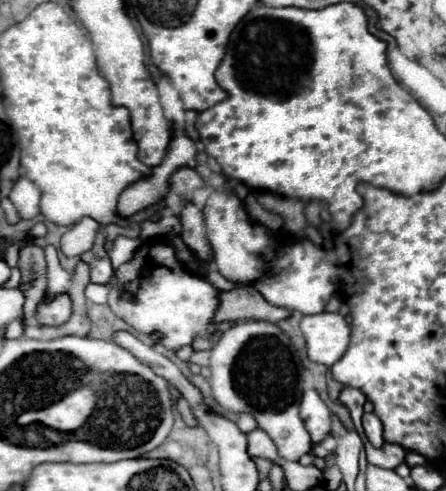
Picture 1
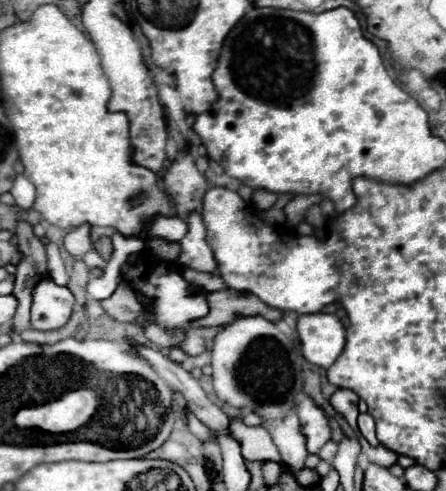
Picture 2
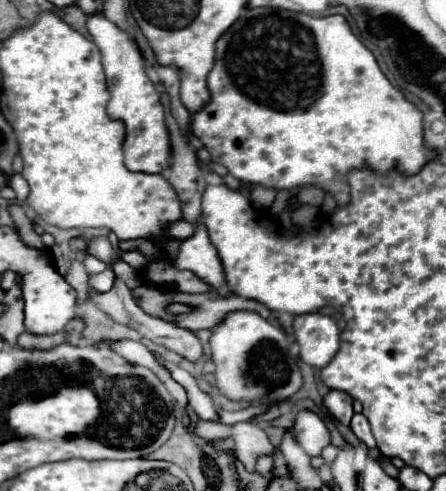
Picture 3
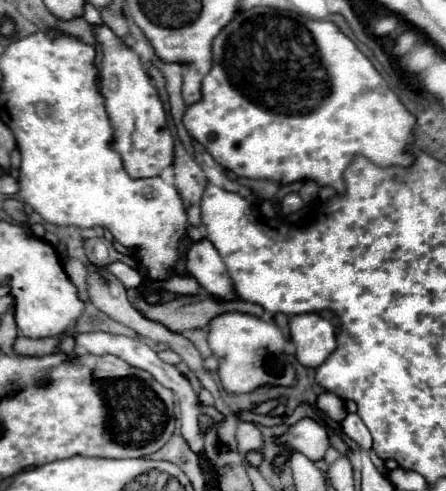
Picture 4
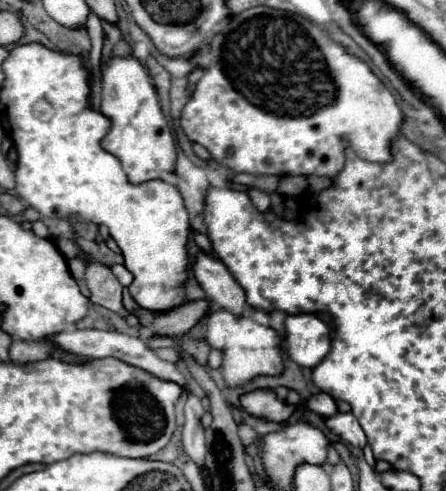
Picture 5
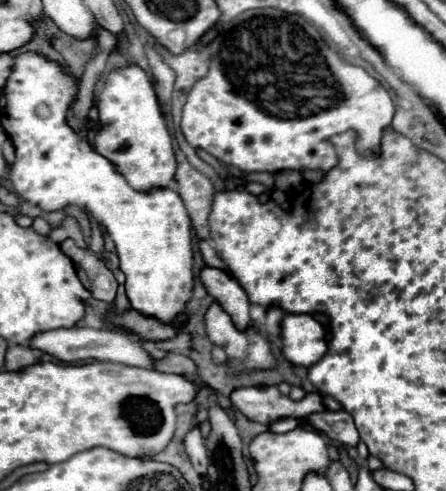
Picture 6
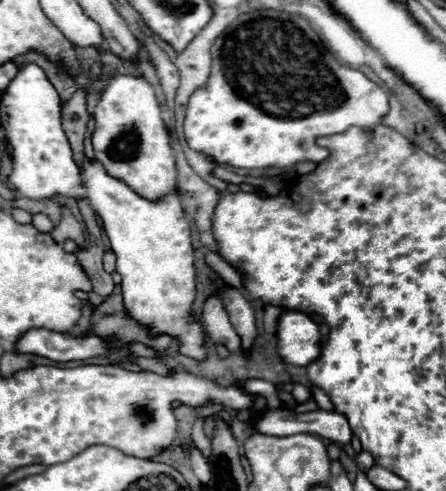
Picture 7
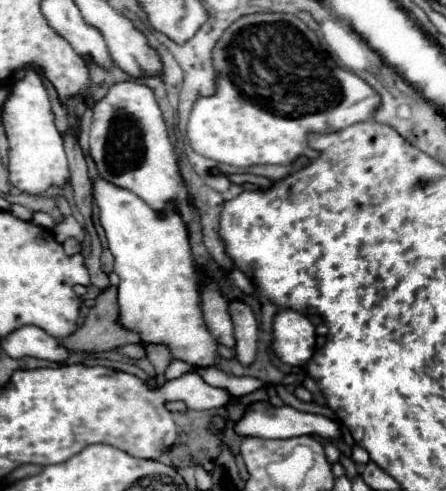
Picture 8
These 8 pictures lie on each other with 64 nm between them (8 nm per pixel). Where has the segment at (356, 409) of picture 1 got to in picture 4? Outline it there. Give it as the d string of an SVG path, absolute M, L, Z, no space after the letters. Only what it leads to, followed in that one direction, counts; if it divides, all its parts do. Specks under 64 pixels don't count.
M322 392L322 394L318 396L318 400L316 400L316 406L318 406L326 416L330 416L330 418L336 420L336 422L340 422L340 420L346 416L344 402L342 402L336 394L332 394L332 392Z

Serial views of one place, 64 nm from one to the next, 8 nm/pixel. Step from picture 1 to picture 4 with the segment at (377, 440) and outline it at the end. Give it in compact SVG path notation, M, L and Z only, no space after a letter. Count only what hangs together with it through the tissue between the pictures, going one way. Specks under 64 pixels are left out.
M348 414L342 422L340 422L340 428L342 432L352 438L362 450L370 450L372 446L372 438L370 438L370 432L368 428L364 426L364 422L356 416L356 414Z

